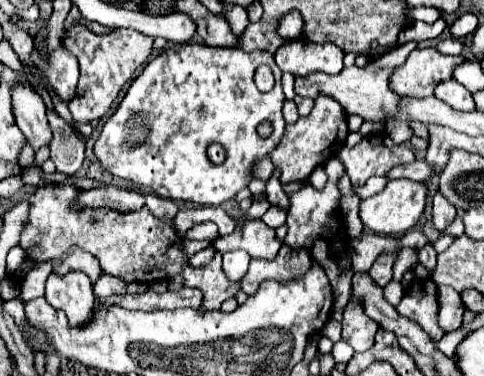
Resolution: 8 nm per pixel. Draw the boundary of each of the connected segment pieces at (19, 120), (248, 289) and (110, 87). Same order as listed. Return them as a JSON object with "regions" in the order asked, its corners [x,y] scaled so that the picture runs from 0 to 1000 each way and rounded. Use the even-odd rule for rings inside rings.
{"regions":[[[[35,218],[23,239],[23,271],[31,330],[52,356],[68,399],[97,388],[105,378],[105,346],[97,340],[93,277],[85,255],[72,250],[68,234],[56,229],[52,218]]],[[[581,654],[576,676],[564,691],[519,691],[514,718],[498,739],[498,771],[519,787],[531,777],[535,755],[548,745],[601,745],[610,734],[626,734],[643,707],[643,686],[634,670],[601,670],[601,660]]],[[[159,59],[134,80],[126,112],[163,165],[163,186],[167,186],[163,229],[155,261],[143,271],[143,293],[151,303],[151,319],[171,330],[221,303],[229,277],[242,266],[254,223],[262,223],[279,202],[283,181],[291,181],[304,165],[316,128],[316,101],[295,96],[279,80],[242,74],[229,90],[205,96],[192,90],[180,69]]]]}

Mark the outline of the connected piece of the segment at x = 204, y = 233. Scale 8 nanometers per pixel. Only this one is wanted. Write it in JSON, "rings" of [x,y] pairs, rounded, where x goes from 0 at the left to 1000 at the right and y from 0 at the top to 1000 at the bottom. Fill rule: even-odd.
{"rings":[[[403,596],[386,612],[386,633],[448,633],[448,601],[444,596]]]}

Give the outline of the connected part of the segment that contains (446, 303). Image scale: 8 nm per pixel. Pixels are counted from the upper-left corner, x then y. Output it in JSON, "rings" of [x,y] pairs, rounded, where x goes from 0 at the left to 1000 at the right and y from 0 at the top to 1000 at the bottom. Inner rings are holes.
{"rings":[[[921,758],[903,761],[907,798],[907,830],[903,830],[903,851],[915,883],[936,883],[957,862],[957,830],[961,814],[952,798],[952,787]]]}

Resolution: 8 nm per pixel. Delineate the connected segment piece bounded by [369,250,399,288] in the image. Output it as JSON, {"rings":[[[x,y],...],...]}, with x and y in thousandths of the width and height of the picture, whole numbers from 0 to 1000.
{"rings":[[[824,665],[816,670],[816,676],[787,676],[775,697],[771,697],[771,707],[767,707],[767,718],[762,718],[762,734],[771,739],[771,750],[779,755],[779,761],[800,761],[808,745],[812,745],[812,702],[816,702],[816,691],[820,691],[820,676],[824,676]]]}

